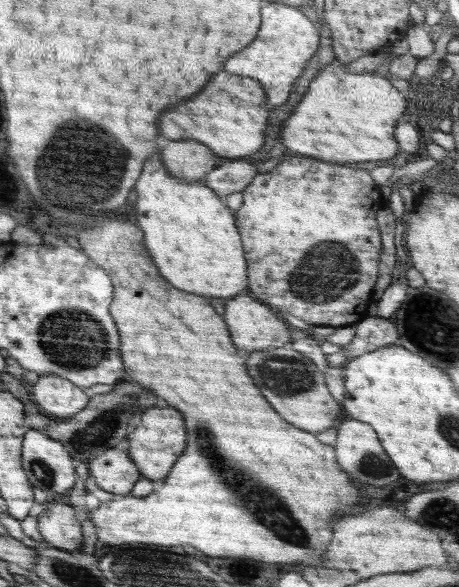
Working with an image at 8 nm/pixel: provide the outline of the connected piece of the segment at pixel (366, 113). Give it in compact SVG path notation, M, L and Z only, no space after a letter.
M335 60L310 83L306 97L282 129L282 143L288 149L292 147L294 153L342 165L356 163L344 159L392 159L400 152L394 129L406 109L405 96L390 84L388 77L376 72L346 72Z

